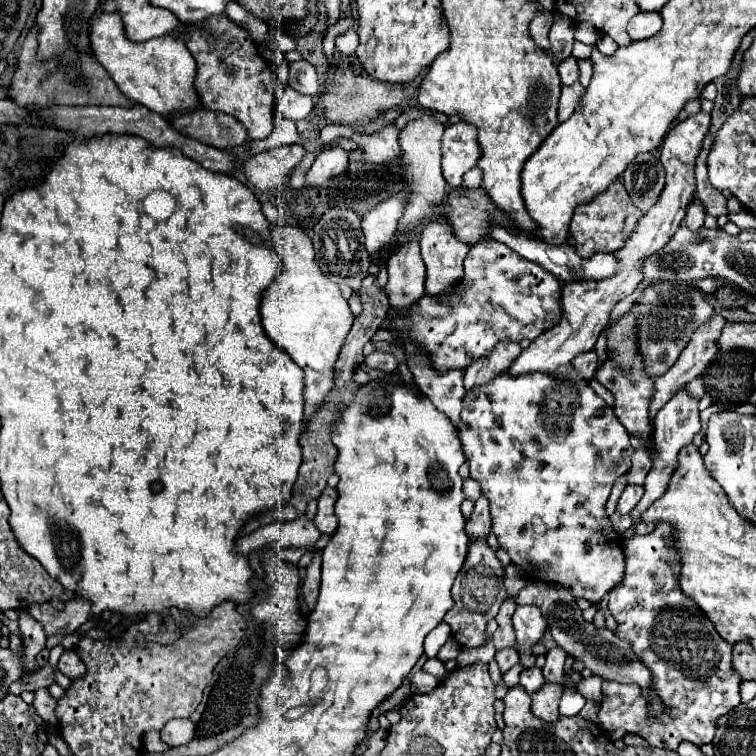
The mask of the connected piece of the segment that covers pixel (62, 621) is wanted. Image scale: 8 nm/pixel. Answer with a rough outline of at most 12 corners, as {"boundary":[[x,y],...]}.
{"boundary":[[76,597],[62,611],[50,603],[26,611],[46,635],[74,633],[92,615],[92,603]]}

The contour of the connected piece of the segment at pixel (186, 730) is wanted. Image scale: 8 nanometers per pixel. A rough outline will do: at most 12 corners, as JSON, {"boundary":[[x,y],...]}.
{"boundary":[[172,719],[160,737],[170,747],[194,739],[190,719]]}

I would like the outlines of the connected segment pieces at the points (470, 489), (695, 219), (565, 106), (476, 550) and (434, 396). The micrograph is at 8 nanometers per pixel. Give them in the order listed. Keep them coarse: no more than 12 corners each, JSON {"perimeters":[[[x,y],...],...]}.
{"perimeters":[[[464,479],[466,499],[476,501],[480,497],[480,485],[472,481]],[[696,197],[684,217],[686,227],[696,233],[704,227],[706,207]],[[580,81],[562,87],[558,121],[566,121],[586,89]],[[470,541],[444,621],[462,647],[482,645],[502,605],[500,563],[486,541]],[[406,345],[420,391],[458,429],[462,371],[438,375],[416,345]]]}

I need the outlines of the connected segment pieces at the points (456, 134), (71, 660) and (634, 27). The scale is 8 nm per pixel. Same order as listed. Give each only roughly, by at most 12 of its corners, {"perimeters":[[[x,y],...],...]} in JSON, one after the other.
{"perimeters":[[[450,125],[442,135],[442,175],[450,187],[476,165],[476,127]],[[74,649],[62,653],[58,667],[70,679],[82,677],[84,663]],[[638,13],[628,21],[628,35],[648,39],[662,27],[660,13]]]}

